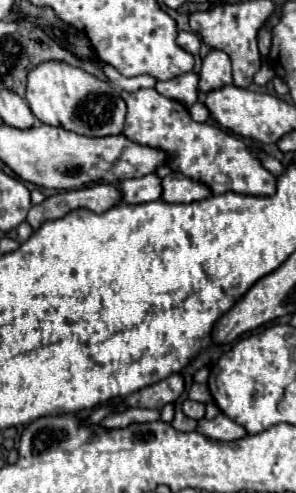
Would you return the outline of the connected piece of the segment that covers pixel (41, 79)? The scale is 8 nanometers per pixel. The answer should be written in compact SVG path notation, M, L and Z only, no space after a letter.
M46 61L28 73L26 101L40 123L60 125L78 135L106 137L120 135L124 129L126 105L120 97L120 89L64 61Z

